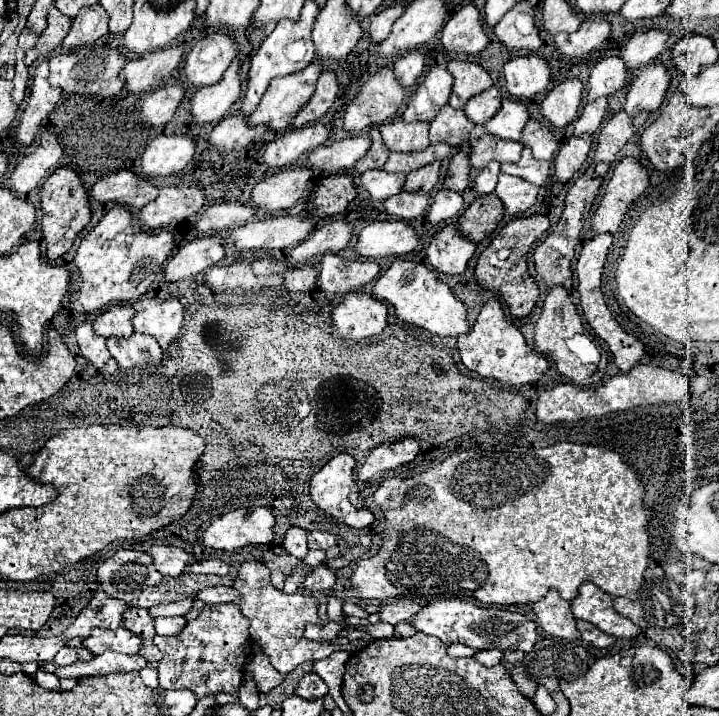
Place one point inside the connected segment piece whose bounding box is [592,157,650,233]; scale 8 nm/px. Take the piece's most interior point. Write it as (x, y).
(630, 179)

